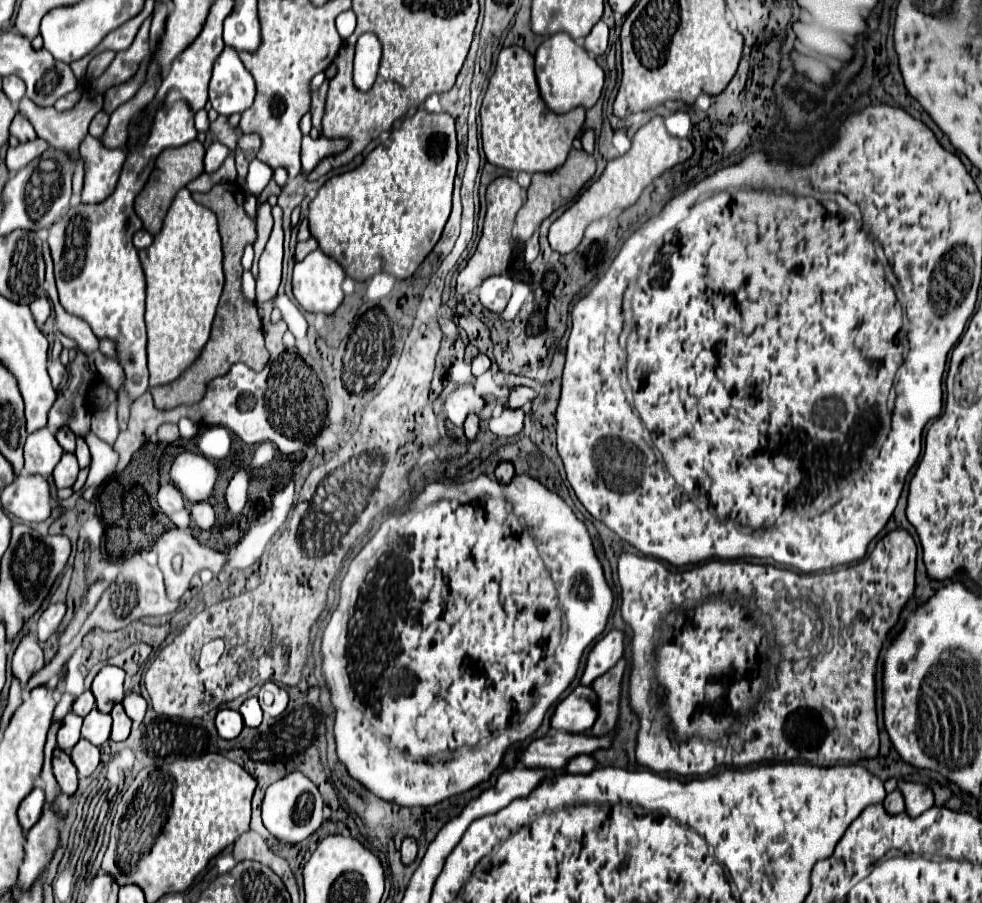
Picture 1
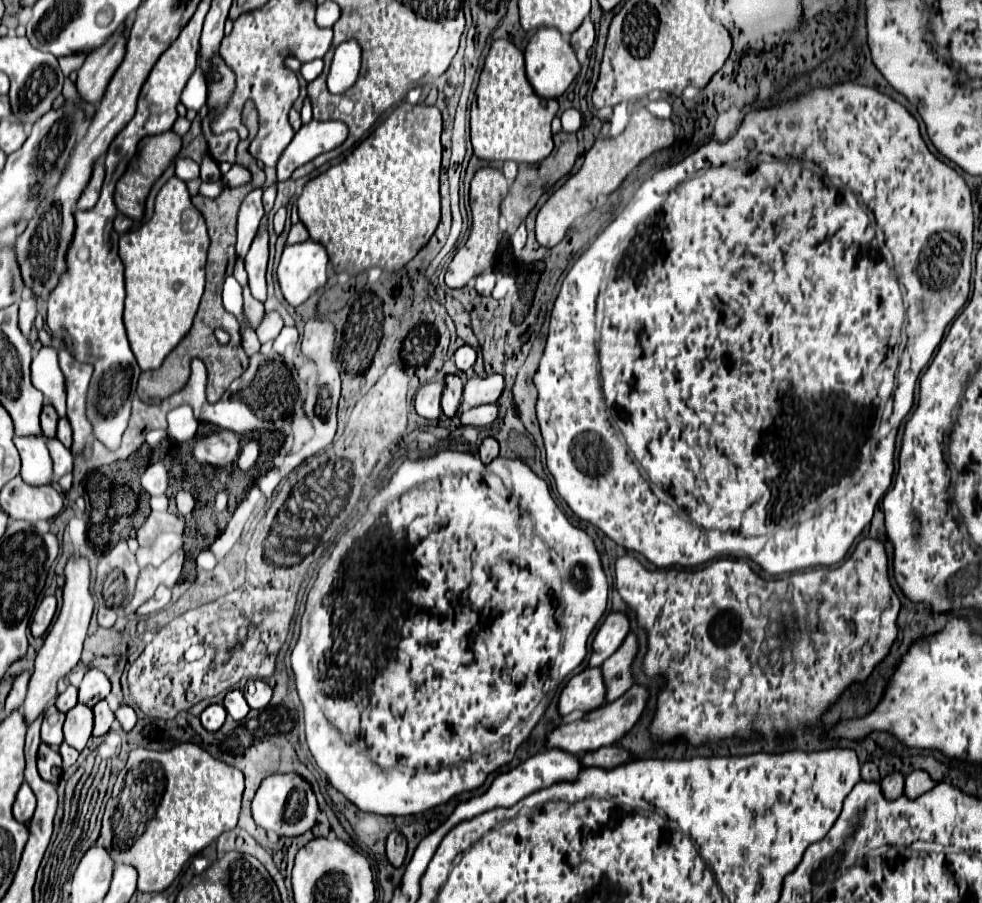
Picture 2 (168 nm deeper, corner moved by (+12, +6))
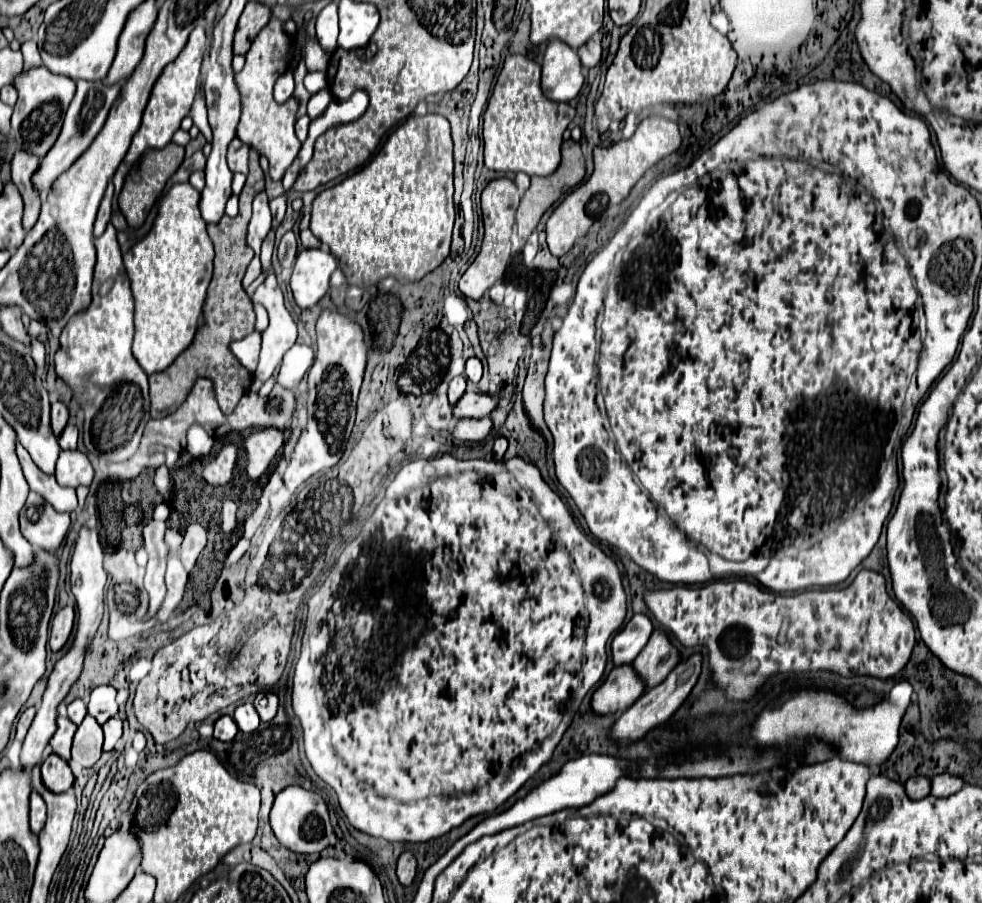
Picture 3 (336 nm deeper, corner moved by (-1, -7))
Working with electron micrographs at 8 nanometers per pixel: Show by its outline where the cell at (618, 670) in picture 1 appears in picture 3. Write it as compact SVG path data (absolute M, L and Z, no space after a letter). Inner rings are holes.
M656 629L646 643L644 651L634 659L634 669L642 679L646 681L648 687L654 687L666 679L666 675L678 665L680 653L678 649L670 643L668 635L662 629Z

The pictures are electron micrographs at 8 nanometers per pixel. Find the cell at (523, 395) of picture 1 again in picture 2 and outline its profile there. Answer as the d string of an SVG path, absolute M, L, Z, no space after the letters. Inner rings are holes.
M493 374L487 378L471 378L463 390L463 408L473 408L481 404L495 404L505 388L505 378L501 374Z

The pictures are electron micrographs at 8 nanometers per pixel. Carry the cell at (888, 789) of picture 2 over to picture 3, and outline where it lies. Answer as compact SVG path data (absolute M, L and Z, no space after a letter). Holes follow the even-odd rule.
M916 775L916 777L910 777L904 787L906 787L906 793L910 799L922 799L922 797L930 795L930 785L932 785L932 781L928 777Z

